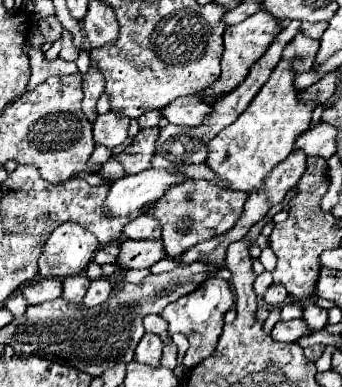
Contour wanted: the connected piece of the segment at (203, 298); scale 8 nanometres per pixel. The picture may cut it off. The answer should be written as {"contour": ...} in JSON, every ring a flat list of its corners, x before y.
{"contour":[[212,277,206,279,206,283,198,287,198,291,192,291,190,295,182,295,182,299,166,305,166,309,160,313,160,317,166,319,168,323,168,335,182,333,190,341,190,349,186,351,186,359,184,359,186,367,198,365,216,349,218,337,222,333,222,317,228,309,232,309,232,305,234,305,234,293,230,289,230,283]]}

